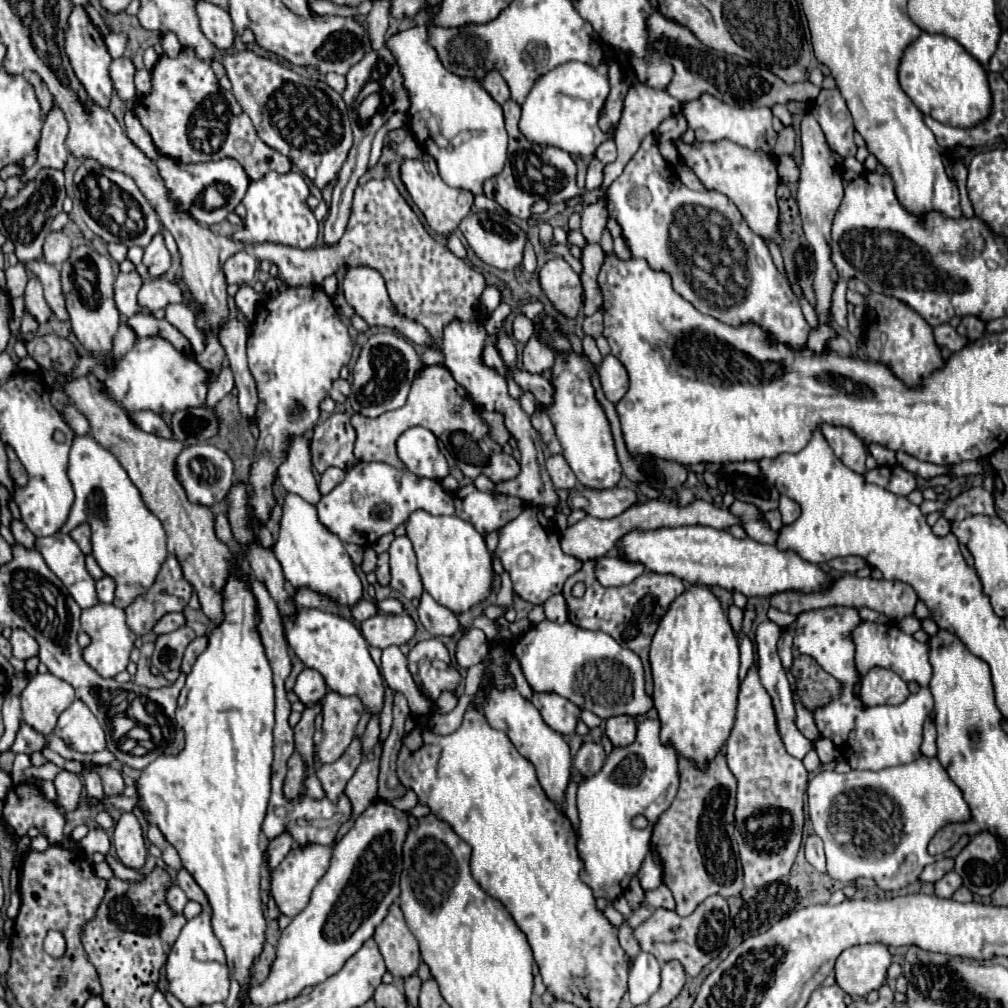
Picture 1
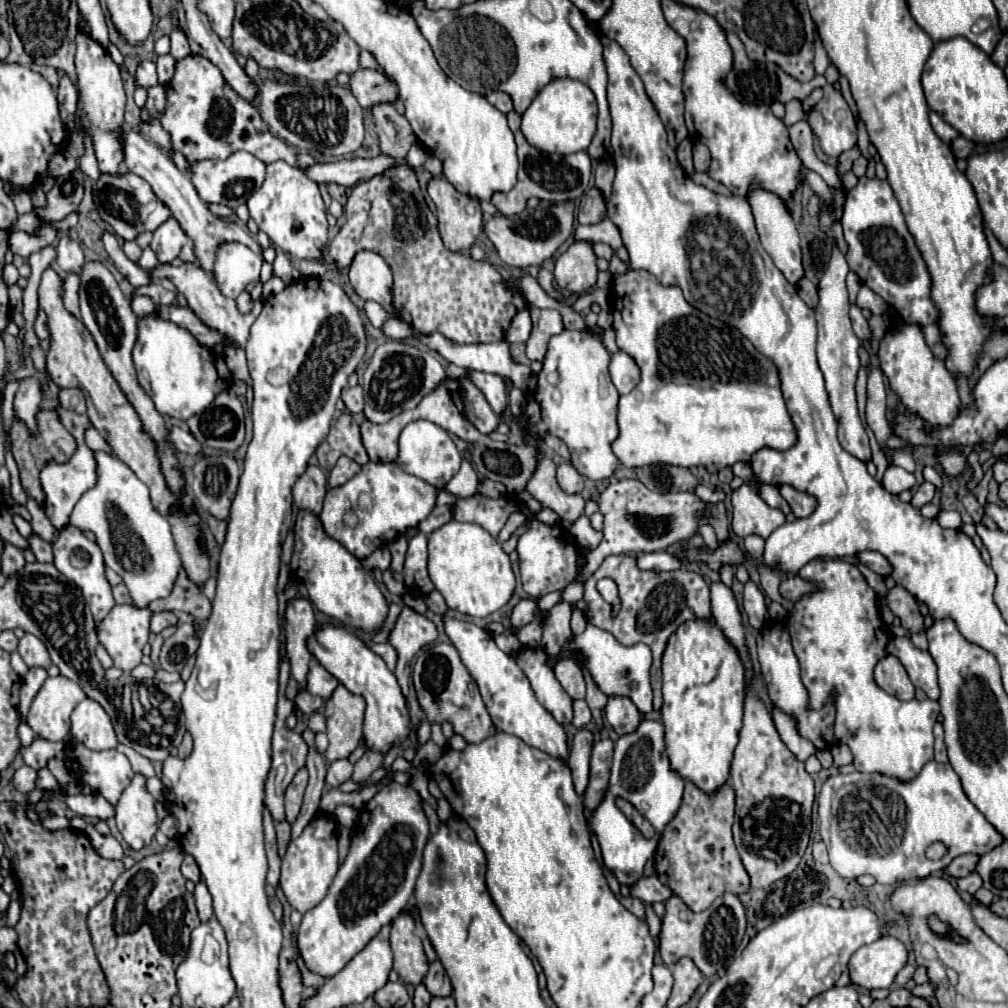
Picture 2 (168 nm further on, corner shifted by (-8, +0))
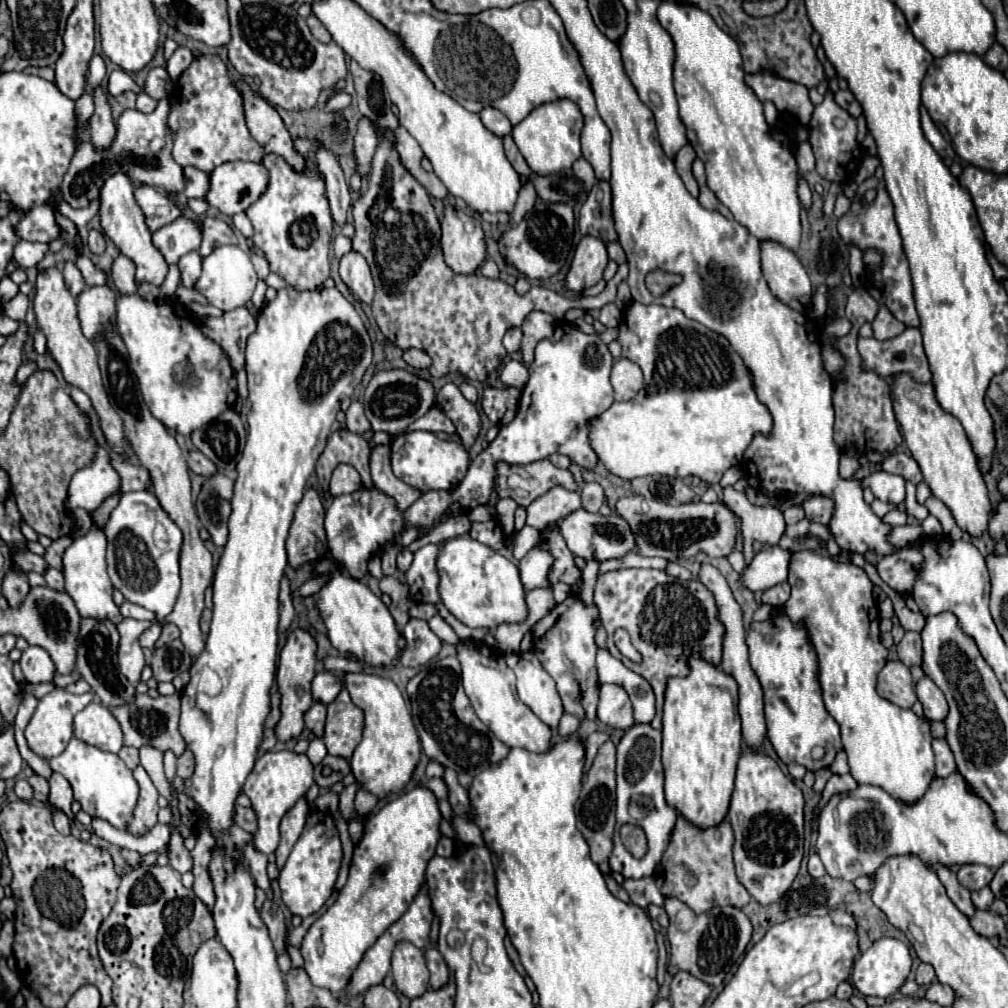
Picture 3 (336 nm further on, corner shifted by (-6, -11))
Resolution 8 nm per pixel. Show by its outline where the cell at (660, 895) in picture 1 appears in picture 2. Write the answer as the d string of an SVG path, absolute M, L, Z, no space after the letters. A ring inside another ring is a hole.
M649 876L649 878L637 880L631 886L631 896L639 898L647 904L653 904L653 902L667 902L673 896L673 892L669 890L669 886L661 884L657 876Z

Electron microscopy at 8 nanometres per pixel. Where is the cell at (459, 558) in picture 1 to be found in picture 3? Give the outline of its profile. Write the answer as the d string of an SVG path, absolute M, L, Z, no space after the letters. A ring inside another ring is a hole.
M469 535L449 539L439 553L439 593L445 607L467 627L497 629L501 623L523 623L527 619L525 589L519 569L501 553L471 539Z

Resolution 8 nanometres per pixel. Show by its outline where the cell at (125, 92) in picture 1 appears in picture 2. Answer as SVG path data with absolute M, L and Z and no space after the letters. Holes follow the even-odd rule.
M141 62L137 66L137 72L135 72L135 86L143 86L143 88L149 88L149 86L155 86L157 84L157 72L155 72L155 64L153 62Z

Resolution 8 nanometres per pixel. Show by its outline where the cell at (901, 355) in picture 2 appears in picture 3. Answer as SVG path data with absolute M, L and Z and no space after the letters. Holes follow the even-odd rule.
M907 373L895 377L893 403L897 421L903 429L903 439L911 449L913 459L919 463L923 479L929 485L933 497L947 505L955 523L965 533L969 533L971 537L981 537L987 531L991 501L981 471L977 467L977 457L967 441L963 425L939 407L931 383L921 385L913 381Z

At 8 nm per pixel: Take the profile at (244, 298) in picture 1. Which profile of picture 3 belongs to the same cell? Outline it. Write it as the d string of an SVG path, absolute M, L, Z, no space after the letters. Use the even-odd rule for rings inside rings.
M247 307L227 311L223 317L207 317L201 321L201 329L223 347L235 371L245 369L245 341L255 331L255 317Z

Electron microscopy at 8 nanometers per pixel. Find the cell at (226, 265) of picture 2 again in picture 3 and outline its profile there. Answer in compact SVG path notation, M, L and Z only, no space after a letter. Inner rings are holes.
M227 245L227 247L217 247L211 255L203 259L203 273L195 283L195 289L207 297L207 301L223 311L237 309L245 305L257 285L257 273L249 261L249 255L241 251L237 245Z

